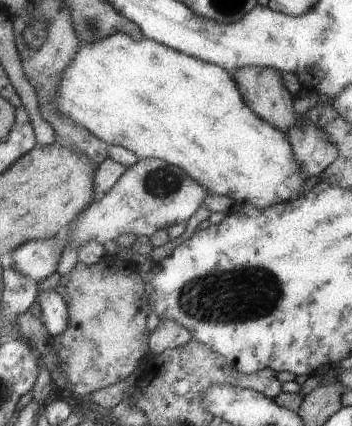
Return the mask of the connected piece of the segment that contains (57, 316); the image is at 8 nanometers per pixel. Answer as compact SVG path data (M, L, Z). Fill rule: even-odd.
M50 288L43 291L37 298L41 307L41 320L48 331L56 339L69 326L69 307L66 300L55 290Z

